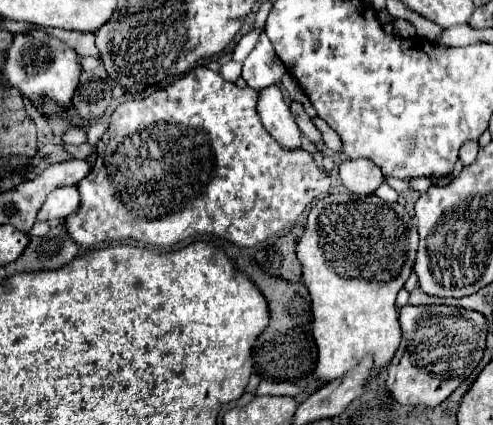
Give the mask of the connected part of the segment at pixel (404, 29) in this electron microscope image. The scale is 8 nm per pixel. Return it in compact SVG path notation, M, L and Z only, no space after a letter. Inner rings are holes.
M395 18L395 20L393 20L393 30L395 30L395 34L399 34L401 38L411 38L411 36L415 36L413 24L407 22L407 20L401 20L401 18Z

